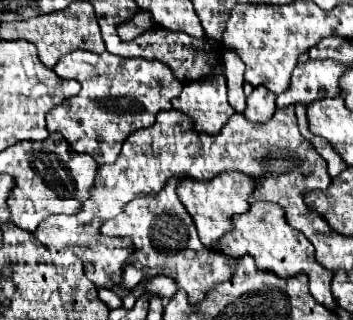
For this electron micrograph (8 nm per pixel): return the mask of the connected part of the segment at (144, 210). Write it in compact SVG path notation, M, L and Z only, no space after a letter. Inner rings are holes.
M168 180L166 188L162 188L158 196L146 196L148 200L132 200L122 210L122 216L104 222L100 232L106 236L130 238L136 246L136 258L128 264L128 268L124 268L122 274L122 284L128 290L148 276L166 274L178 282L178 288L188 292L190 304L198 304L214 286L232 278L238 260L230 260L230 256L222 256L222 252L214 252L198 240L194 220L188 216L186 208L182 208L176 194L180 182L182 180Z

